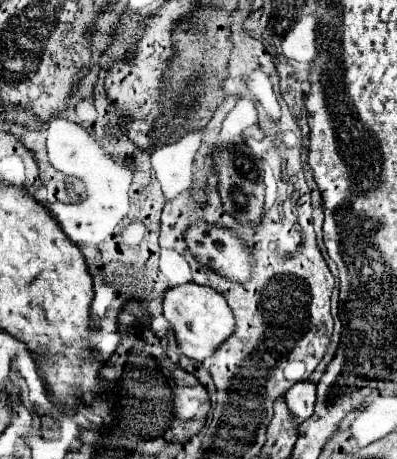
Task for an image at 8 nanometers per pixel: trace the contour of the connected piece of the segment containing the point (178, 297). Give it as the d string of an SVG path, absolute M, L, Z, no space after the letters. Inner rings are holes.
M194 282L166 290L164 316L174 328L174 334L182 352L188 358L194 358L198 362L208 358L234 330L234 316L226 304L226 298L222 298L222 294L218 294L216 290Z

